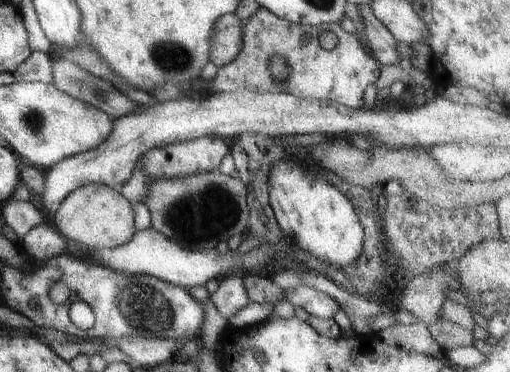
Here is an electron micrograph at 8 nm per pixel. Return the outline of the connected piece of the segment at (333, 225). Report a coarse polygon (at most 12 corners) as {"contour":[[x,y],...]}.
{"contour":[[296,160],[268,172],[280,230],[338,268],[362,248],[348,198]]}

